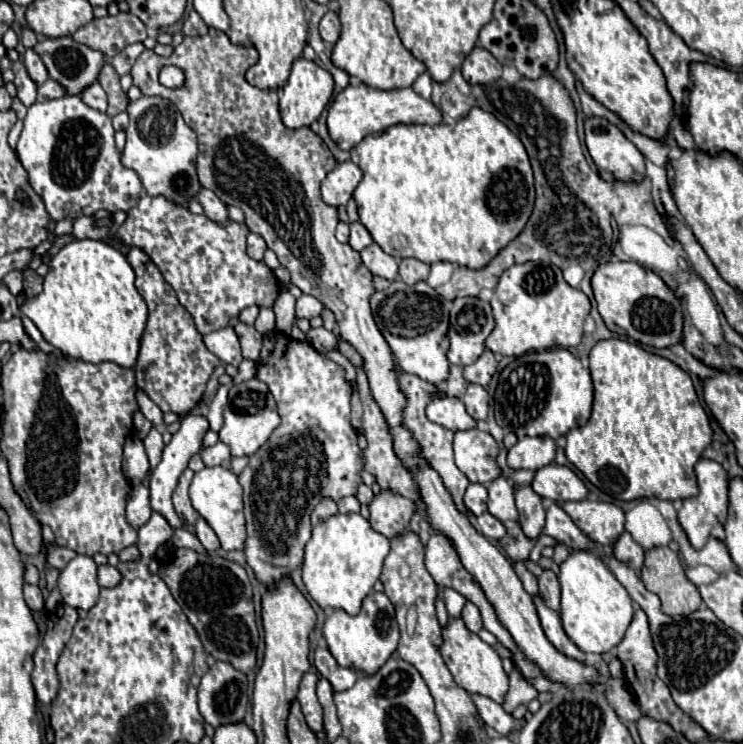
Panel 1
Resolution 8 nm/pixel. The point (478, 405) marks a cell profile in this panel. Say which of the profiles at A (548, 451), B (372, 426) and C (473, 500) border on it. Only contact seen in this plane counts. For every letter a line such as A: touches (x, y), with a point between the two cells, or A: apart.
A: apart
B: apart
C: apart

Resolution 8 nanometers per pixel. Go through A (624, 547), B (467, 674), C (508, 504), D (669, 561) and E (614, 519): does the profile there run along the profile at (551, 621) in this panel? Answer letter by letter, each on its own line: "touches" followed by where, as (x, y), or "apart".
A: apart
B: apart
C: apart
D: apart
E: apart

